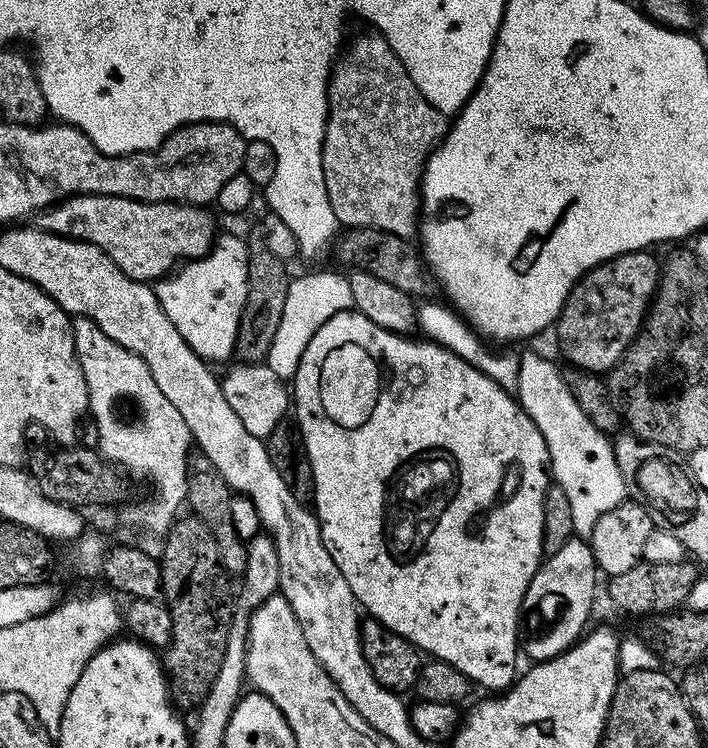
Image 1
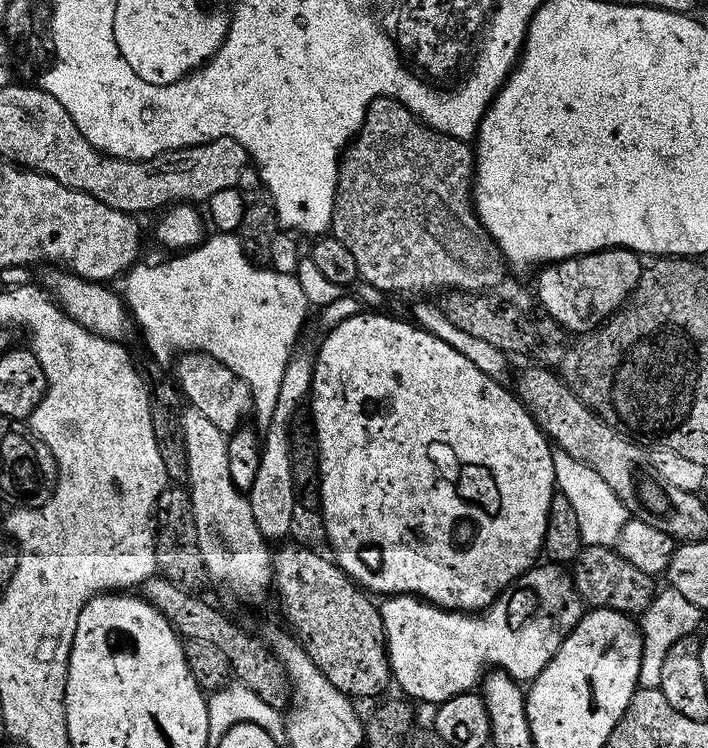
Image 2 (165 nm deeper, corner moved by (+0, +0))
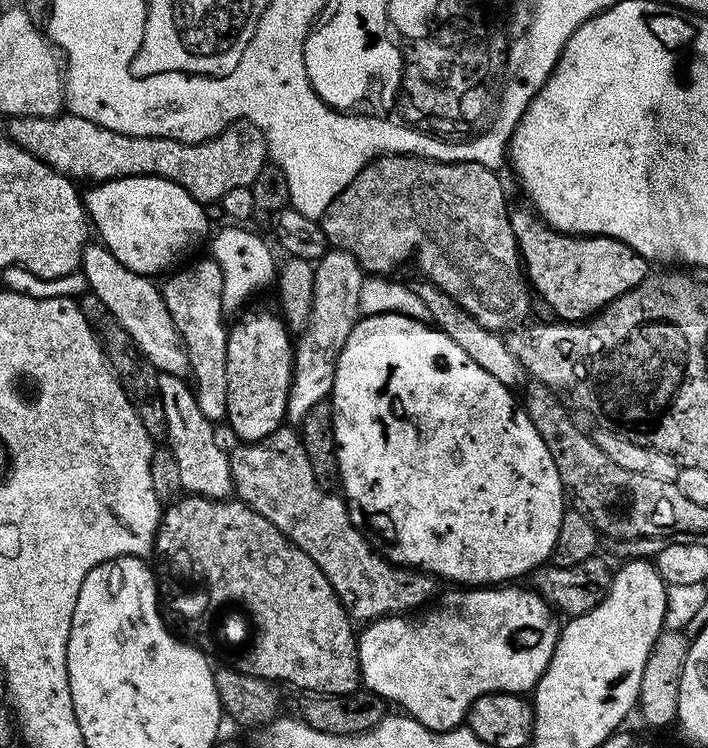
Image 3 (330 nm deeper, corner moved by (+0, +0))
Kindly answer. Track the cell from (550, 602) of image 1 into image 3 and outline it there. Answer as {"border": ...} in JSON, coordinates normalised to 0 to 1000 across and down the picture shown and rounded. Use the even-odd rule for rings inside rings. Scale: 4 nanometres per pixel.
{"border":[[[729,783],[644,786],[617,801],[619,807],[583,821],[541,824],[518,833],[504,849],[508,908],[527,929],[559,939],[575,956],[610,979],[648,972],[661,947],[686,925],[746,928],[766,906],[791,852],[792,830],[761,791]]]}

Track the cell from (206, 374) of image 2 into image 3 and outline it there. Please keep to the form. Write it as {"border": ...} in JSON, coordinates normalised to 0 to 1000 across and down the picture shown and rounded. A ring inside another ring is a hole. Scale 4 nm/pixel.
{"border":[[[140,324],[119,328],[116,338],[116,362],[123,384],[150,406],[150,414],[169,432],[172,441],[186,453],[194,469],[215,487],[223,499],[264,504],[266,471],[260,467],[257,452],[246,436],[246,425],[240,425],[240,414],[234,414],[232,392],[220,385],[210,370],[189,366],[189,361],[178,361],[161,340]]]}

